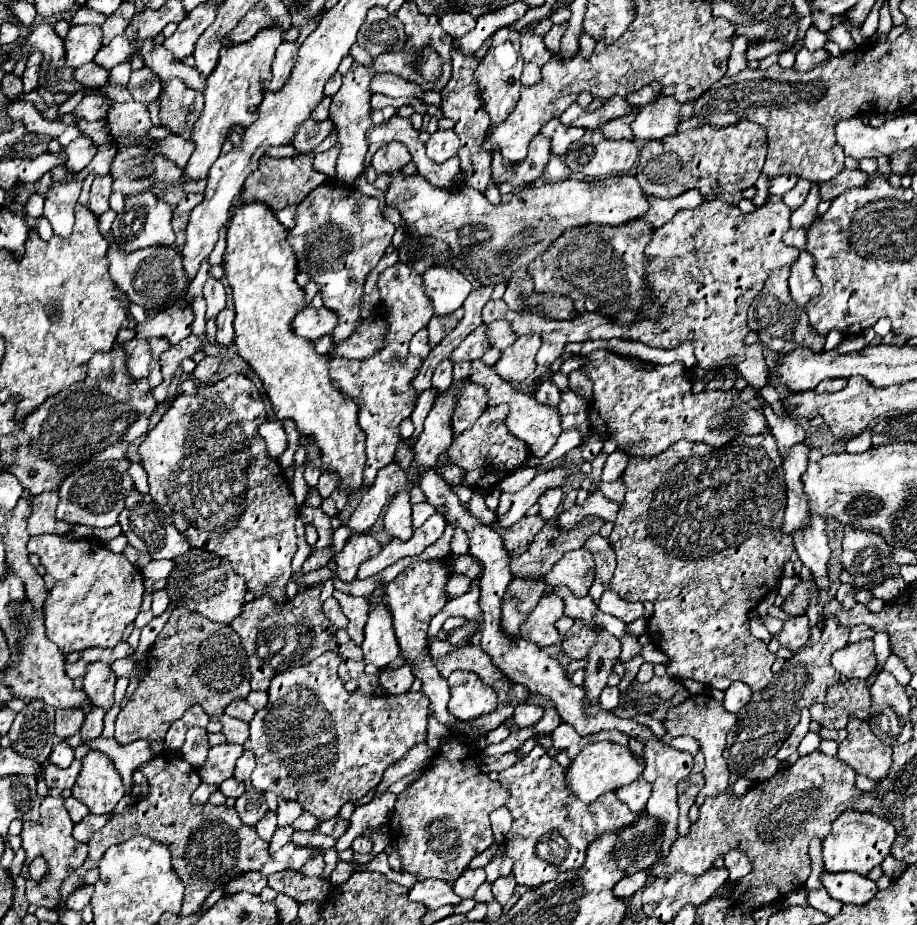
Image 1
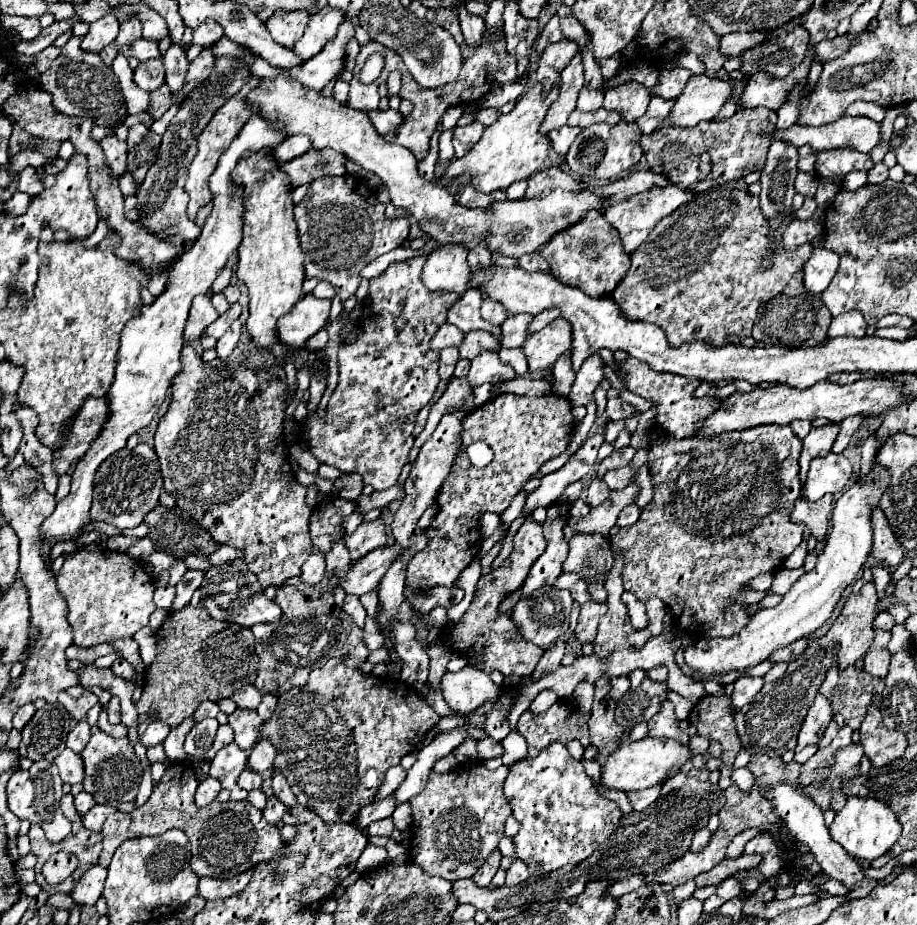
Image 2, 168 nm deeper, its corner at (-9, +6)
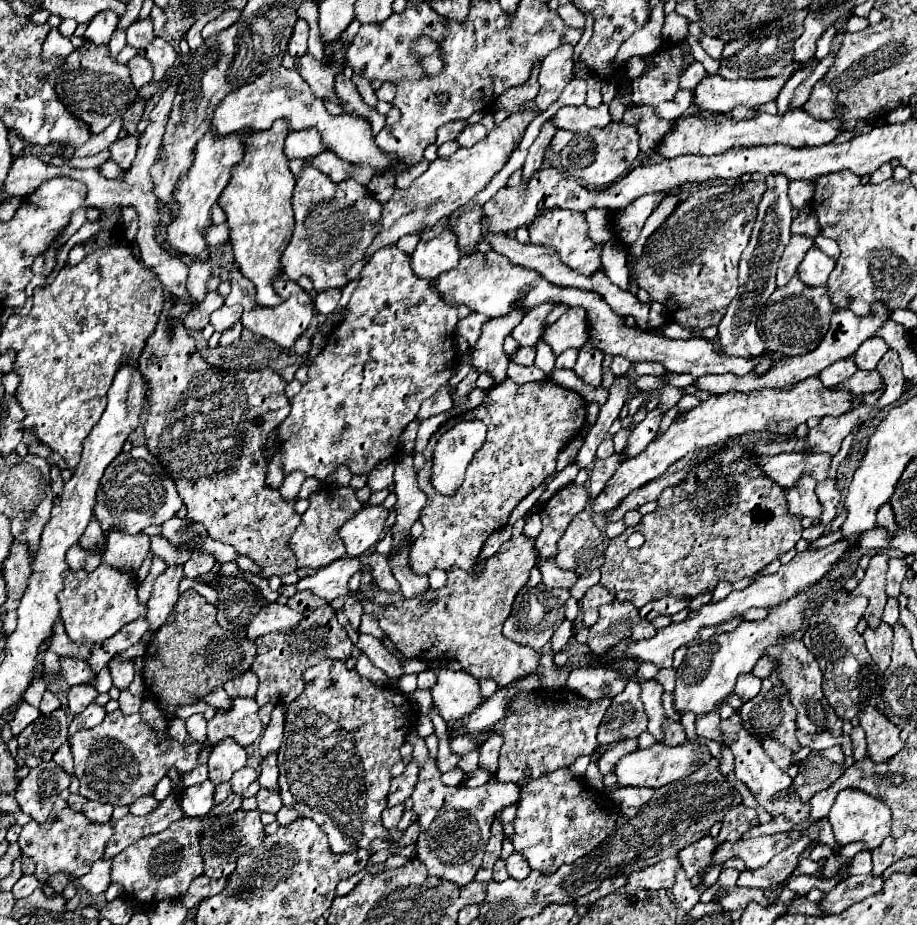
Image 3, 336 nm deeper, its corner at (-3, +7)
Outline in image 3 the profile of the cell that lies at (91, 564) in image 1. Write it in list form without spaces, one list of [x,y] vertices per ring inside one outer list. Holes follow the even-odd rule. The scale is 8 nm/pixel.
[[[100,563],[94,571],[72,571],[64,573],[64,589],[58,593],[60,617],[68,637],[74,643],[96,643],[116,635],[124,625],[146,617],[148,607],[136,597],[134,573],[124,573],[106,563]]]

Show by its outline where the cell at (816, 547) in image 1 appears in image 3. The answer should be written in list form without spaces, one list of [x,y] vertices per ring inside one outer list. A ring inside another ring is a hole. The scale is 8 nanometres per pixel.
[[[804,475],[798,481],[796,489],[786,491],[786,501],[788,501],[788,513],[798,515],[798,517],[810,517],[818,519],[822,515],[822,505],[814,493],[816,481],[808,475]]]

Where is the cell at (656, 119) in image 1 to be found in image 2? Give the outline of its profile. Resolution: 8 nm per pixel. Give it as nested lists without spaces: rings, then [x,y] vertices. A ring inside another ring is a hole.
[[[692,76],[686,84],[686,90],[676,98],[674,110],[670,114],[670,124],[682,128],[696,126],[698,122],[716,116],[726,100],[740,104],[746,82],[746,78],[728,82],[708,76]]]

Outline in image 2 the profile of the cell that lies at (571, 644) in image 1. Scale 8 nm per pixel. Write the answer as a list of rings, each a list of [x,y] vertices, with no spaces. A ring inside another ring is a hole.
[[[588,600],[582,610],[580,610],[580,620],[578,620],[578,628],[576,628],[576,638],[584,644],[584,642],[594,642],[596,638],[596,630],[598,630],[598,622],[600,618],[606,614],[608,604],[606,602],[594,602]]]

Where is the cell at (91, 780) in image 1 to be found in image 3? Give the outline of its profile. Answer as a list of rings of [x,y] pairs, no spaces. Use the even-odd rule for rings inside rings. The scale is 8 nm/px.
[[[112,711],[104,717],[104,721],[94,727],[94,729],[86,729],[86,731],[78,731],[76,735],[72,735],[68,739],[72,753],[74,753],[74,775],[80,781],[80,793],[82,797],[86,797],[88,801],[100,801],[100,803],[110,803],[110,805],[132,805],[138,797],[142,795],[152,795],[156,783],[166,775],[166,771],[170,767],[176,767],[180,773],[184,771],[192,771],[194,767],[198,767],[196,763],[196,755],[200,751],[200,747],[194,745],[180,745],[176,741],[170,739],[170,749],[160,751],[156,747],[156,733],[146,727],[144,723],[140,723],[140,715],[122,715],[120,711]]]

